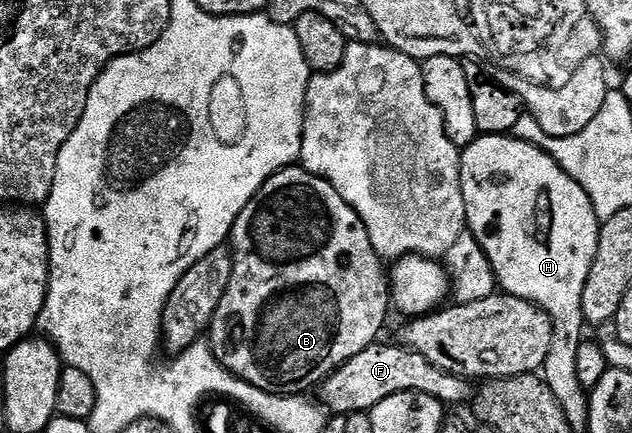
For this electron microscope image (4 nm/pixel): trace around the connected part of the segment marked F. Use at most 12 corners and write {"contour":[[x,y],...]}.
{"contour":[[376,343],[323,382],[332,414],[366,413],[398,393],[447,407],[472,396],[398,343]]}

